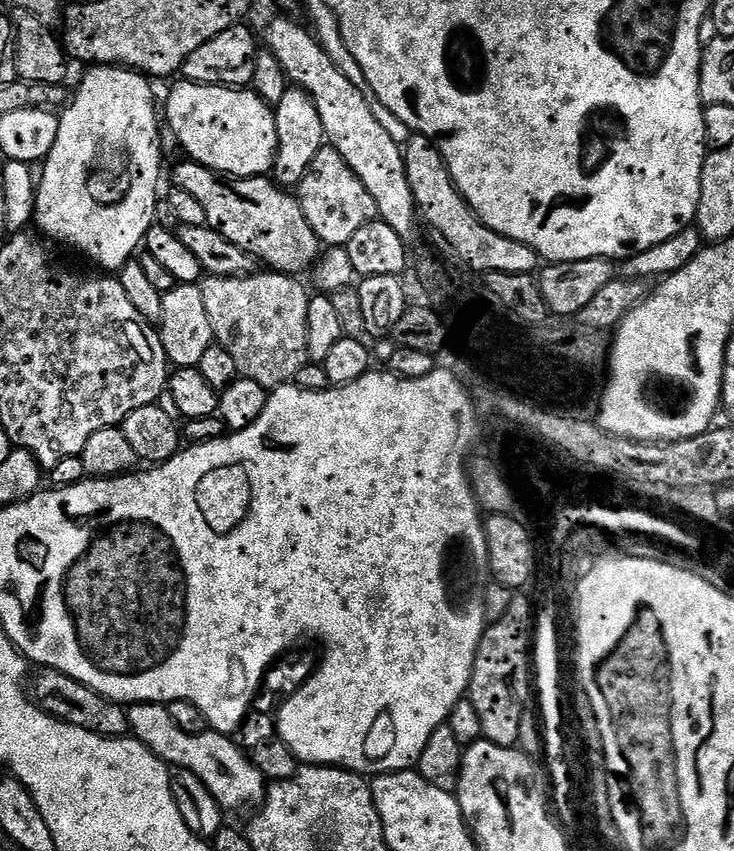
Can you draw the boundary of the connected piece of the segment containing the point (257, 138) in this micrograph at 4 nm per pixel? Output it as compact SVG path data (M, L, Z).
M181 79L168 96L168 124L184 147L183 155L210 170L225 176L262 176L272 171L278 146L278 130L273 105L268 104L253 90L217 88L215 84L196 84Z

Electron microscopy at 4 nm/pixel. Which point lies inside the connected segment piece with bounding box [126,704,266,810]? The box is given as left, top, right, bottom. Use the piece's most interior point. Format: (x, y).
(217, 758)

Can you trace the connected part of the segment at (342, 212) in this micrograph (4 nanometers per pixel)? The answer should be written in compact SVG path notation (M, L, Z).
M325 146L314 154L314 162L310 162L310 170L302 178L298 186L298 199L302 206L302 214L306 214L306 222L310 222L310 230L318 234L321 245L343 245L362 230L371 220L377 219L374 198L370 198L370 190L362 186L358 174L350 170L350 166L331 146Z

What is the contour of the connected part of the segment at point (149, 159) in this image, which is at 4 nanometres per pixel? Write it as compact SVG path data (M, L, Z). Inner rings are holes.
M92 66L80 80L76 88L76 97L59 113L60 125L58 138L54 138L54 146L50 150L47 160L43 161L44 173L39 173L36 190L35 227L40 227L41 237L53 240L56 244L65 244L76 252L81 252L88 260L97 264L97 269L108 274L119 273L141 251L142 245L148 239L148 232L156 223L156 201L160 188L160 124L156 121L156 100L152 97L149 77L130 68L119 66Z

